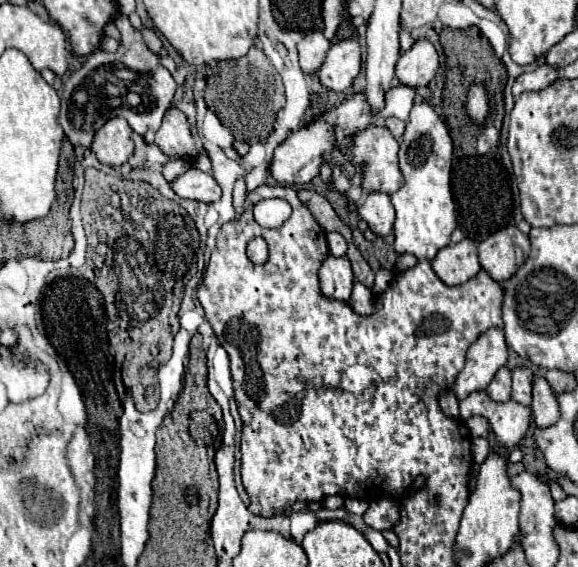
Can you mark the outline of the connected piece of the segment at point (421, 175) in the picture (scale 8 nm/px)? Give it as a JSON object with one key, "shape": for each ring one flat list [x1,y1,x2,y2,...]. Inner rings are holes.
{"shape":[[415,103,407,121,403,143,399,149,399,167,405,183,391,195,397,219,393,227,395,251,411,253,417,259,433,259,439,249,449,245,449,237,457,227,455,203,449,185,453,161,453,141,443,117,429,103]]}

